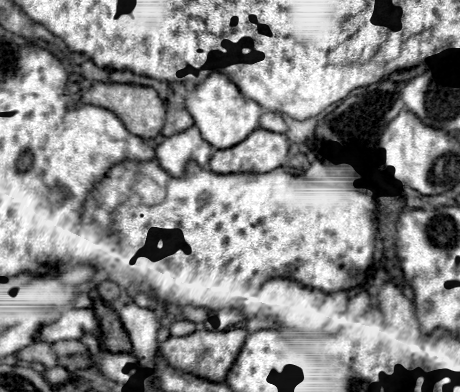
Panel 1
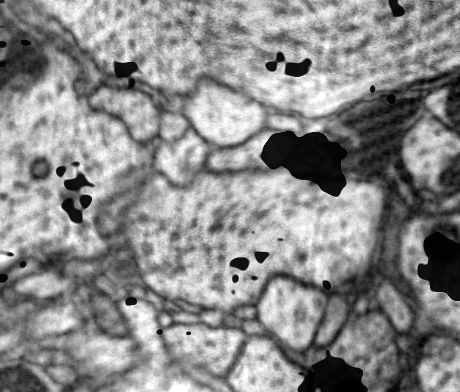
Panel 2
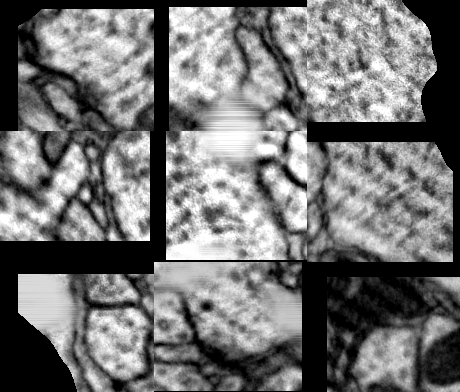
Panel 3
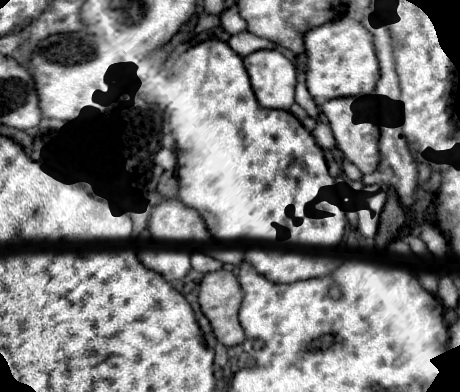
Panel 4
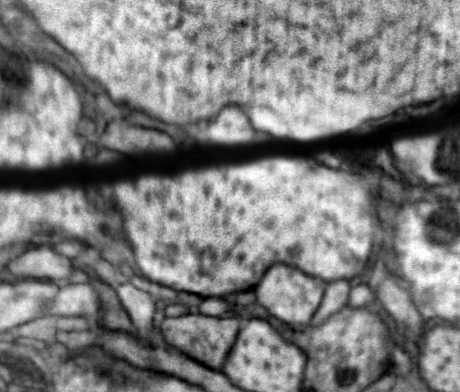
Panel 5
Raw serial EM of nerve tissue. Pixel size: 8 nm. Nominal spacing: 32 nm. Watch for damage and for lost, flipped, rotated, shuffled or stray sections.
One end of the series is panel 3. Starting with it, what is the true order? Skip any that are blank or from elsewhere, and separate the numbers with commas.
3, 2, 1, 5, 4

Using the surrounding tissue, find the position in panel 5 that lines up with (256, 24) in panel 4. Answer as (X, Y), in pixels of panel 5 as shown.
(342, 317)

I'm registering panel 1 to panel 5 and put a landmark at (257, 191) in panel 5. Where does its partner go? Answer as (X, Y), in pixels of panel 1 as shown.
(258, 216)

